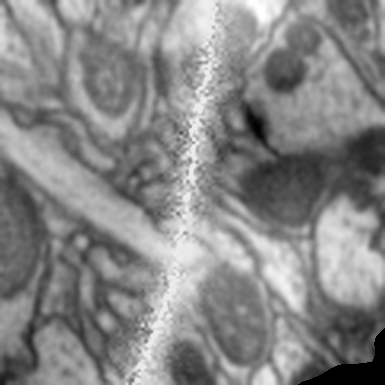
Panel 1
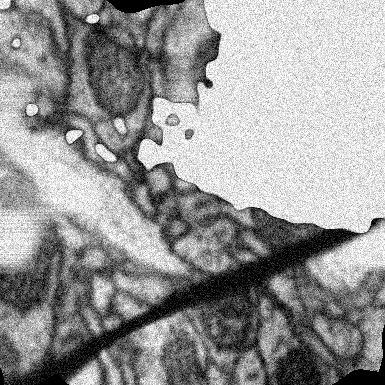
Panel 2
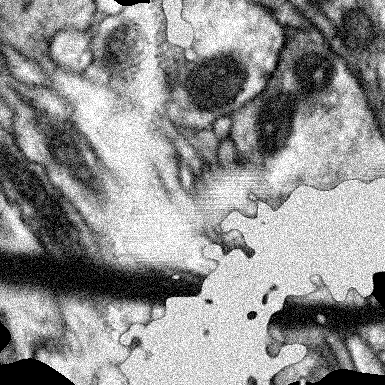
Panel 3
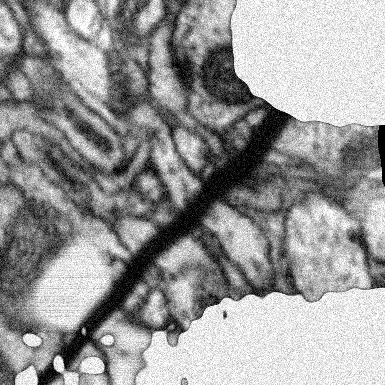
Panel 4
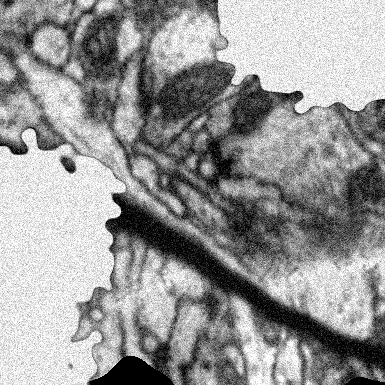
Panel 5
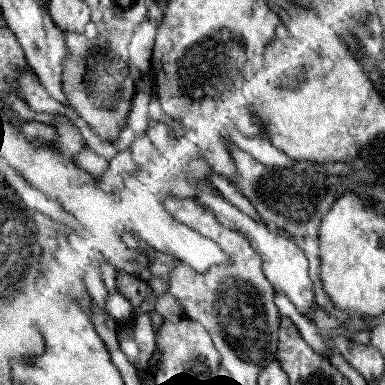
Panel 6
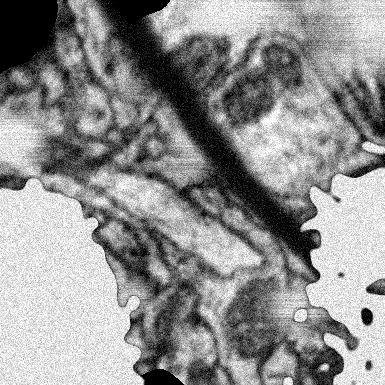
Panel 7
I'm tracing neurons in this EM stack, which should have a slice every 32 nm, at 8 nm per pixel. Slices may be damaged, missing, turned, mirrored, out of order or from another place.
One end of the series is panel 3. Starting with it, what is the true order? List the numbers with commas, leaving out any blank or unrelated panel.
3, 5, 4, 7, 6, 1, 2

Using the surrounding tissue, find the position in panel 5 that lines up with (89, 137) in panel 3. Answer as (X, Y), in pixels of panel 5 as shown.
(66, 137)

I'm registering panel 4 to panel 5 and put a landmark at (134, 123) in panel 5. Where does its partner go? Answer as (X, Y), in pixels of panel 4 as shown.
(177, 98)

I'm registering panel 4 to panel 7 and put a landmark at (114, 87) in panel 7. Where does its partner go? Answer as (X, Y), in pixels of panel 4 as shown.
(109, 115)

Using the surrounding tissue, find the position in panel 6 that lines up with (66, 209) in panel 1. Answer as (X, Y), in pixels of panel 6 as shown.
(60, 209)

